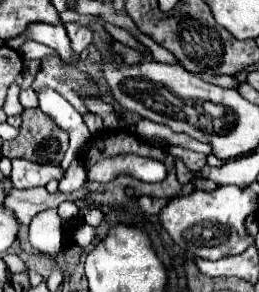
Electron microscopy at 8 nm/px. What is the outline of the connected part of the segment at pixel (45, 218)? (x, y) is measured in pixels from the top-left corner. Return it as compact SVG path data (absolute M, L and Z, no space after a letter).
M54 208L38 212L28 228L30 228L30 244L38 252L46 252L52 258L56 258L62 252L64 244L68 242L64 234L64 220L60 220Z

